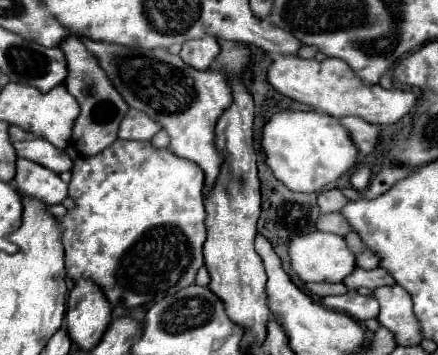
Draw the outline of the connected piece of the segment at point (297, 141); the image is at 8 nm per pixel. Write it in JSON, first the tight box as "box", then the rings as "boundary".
{"box":[262,111,358,193],"boundary":[[[282,111],[264,125],[262,147],[274,177],[290,191],[318,193],[358,167],[358,147],[336,117],[316,111]]]}

